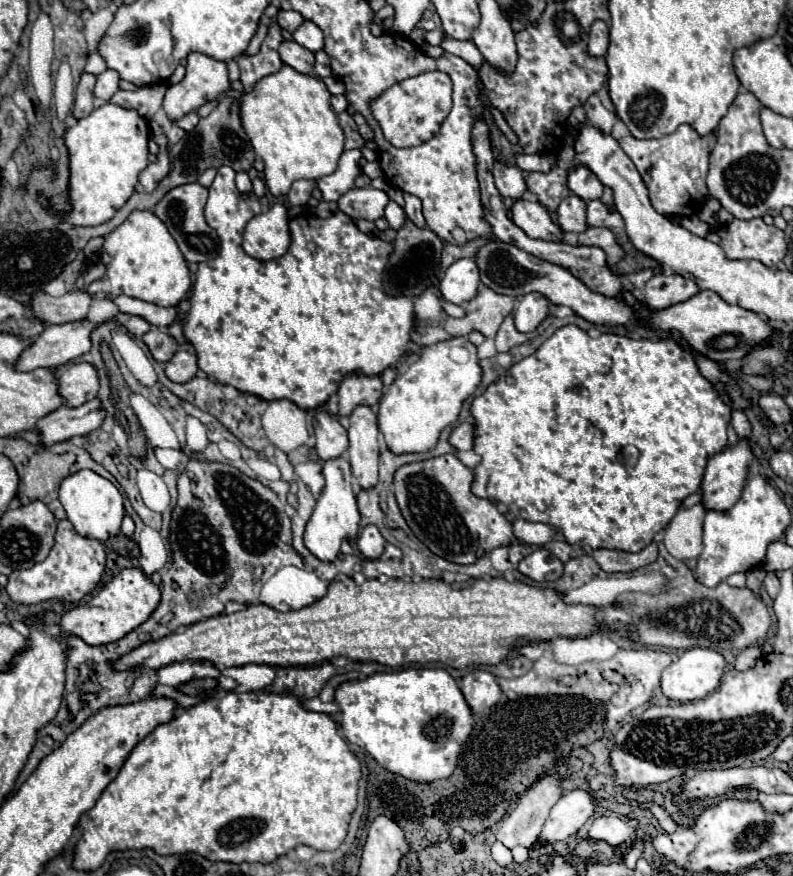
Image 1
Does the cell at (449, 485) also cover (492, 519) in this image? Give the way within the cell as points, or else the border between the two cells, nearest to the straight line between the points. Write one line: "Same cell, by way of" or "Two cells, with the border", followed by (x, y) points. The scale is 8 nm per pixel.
Same cell, by way of (469, 505)

